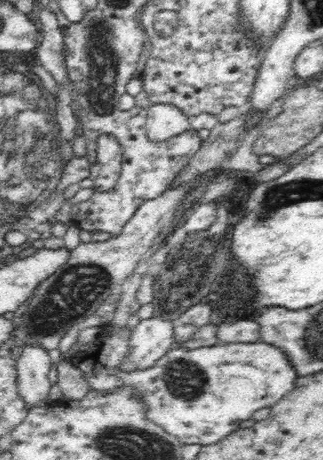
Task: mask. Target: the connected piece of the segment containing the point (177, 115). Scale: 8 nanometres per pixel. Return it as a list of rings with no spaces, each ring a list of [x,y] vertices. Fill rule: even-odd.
[[[143,102],[147,110],[147,137],[152,142],[164,142],[186,130],[191,130],[191,117],[186,116],[177,106],[168,103]]]

